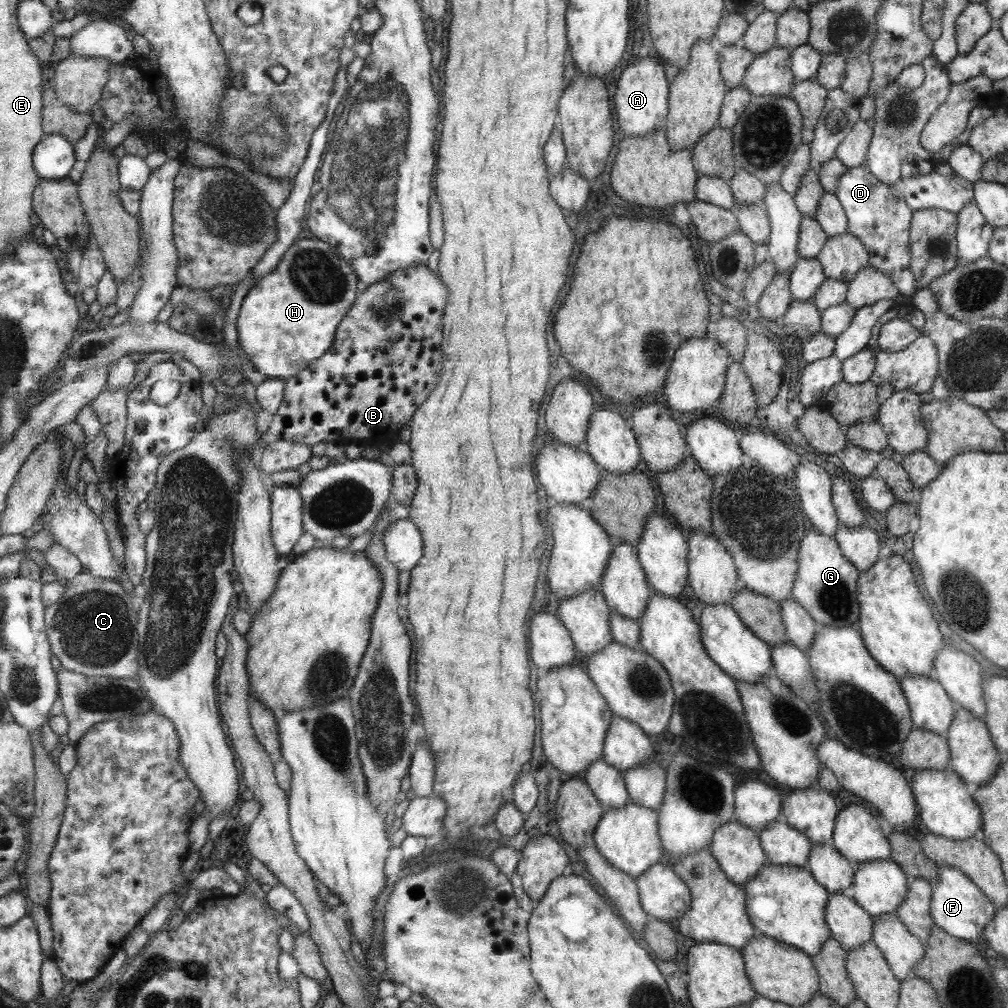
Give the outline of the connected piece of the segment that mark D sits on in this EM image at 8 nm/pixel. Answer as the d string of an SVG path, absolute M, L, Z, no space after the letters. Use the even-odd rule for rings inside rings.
M866 165L847 168L840 176L836 198L848 216L847 232L856 235L869 252L870 264L888 275L899 294L911 296L916 291L916 277L912 274L911 247L909 246L913 210L904 198L893 194L890 185L882 183Z

